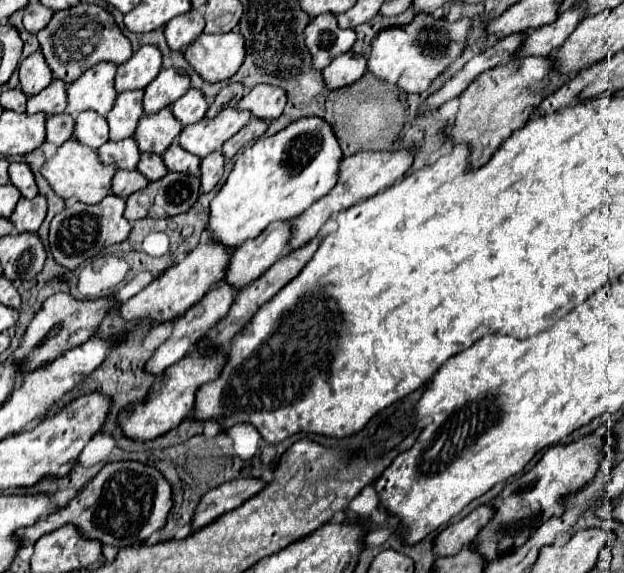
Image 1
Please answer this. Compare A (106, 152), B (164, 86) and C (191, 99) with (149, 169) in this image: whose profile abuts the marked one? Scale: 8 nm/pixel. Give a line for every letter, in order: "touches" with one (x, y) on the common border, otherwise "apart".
A: touches (138, 160)
B: apart
C: apart

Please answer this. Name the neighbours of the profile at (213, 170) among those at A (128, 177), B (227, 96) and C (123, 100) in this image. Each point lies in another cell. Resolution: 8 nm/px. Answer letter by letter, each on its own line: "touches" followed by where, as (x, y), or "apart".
A: apart
B: apart
C: apart

